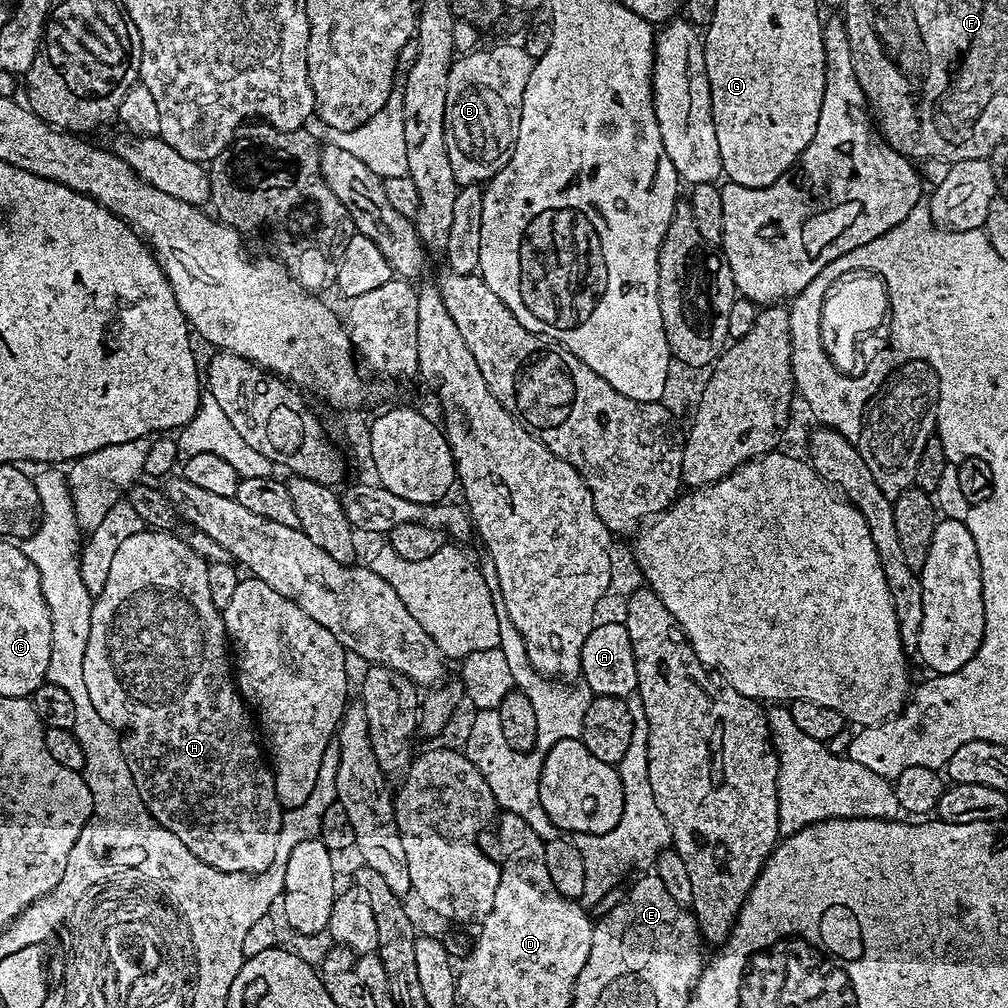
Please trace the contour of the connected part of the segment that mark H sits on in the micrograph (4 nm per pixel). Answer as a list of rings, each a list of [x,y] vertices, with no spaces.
[[[145,530],[122,542],[122,547],[114,554],[110,565],[110,574],[106,577],[106,586],[102,594],[94,597],[90,614],[90,638],[86,638],[86,658],[82,664],[82,678],[86,682],[86,694],[90,694],[90,702],[94,702],[94,710],[102,714],[102,718],[116,731],[120,738],[120,748],[126,758],[126,766],[130,766],[130,774],[134,778],[134,786],[138,786],[138,794],[146,806],[146,810],[159,822],[190,854],[194,854],[202,862],[214,866],[223,872],[247,872],[255,874],[265,872],[274,862],[274,854],[280,837],[282,809],[276,793],[276,778],[266,759],[253,713],[240,694],[234,679],[234,664],[228,661],[230,641],[224,631],[224,618],[221,609],[214,606],[214,598],[210,598],[210,578],[208,577],[208,561],[192,549],[187,539],[179,540],[171,531]]]

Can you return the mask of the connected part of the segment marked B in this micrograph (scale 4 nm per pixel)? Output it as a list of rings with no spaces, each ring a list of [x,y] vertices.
[[[523,43],[496,44],[493,48],[472,50],[469,56],[453,59],[446,82],[446,118],[444,133],[450,154],[450,170],[454,170],[457,185],[479,184],[497,176],[510,162],[514,146],[518,142],[518,126],[522,118],[522,98],[526,94],[526,82],[530,82],[533,61],[526,54]]]

